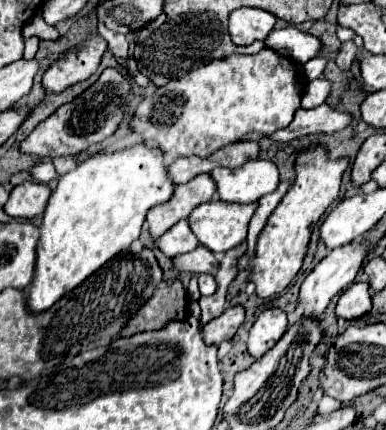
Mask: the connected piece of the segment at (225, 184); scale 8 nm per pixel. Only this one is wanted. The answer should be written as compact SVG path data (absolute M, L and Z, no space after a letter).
M248 161L244 167L212 171L218 197L226 203L256 203L266 193L276 191L278 169L270 161Z

